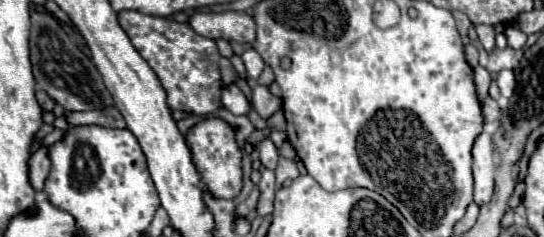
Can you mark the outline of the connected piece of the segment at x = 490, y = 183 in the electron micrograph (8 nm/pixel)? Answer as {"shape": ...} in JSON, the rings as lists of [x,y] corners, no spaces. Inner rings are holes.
{"shape":[[[483,131],[473,145],[473,177],[475,177],[475,203],[483,205],[493,195],[495,187],[495,157],[493,139]]]}

